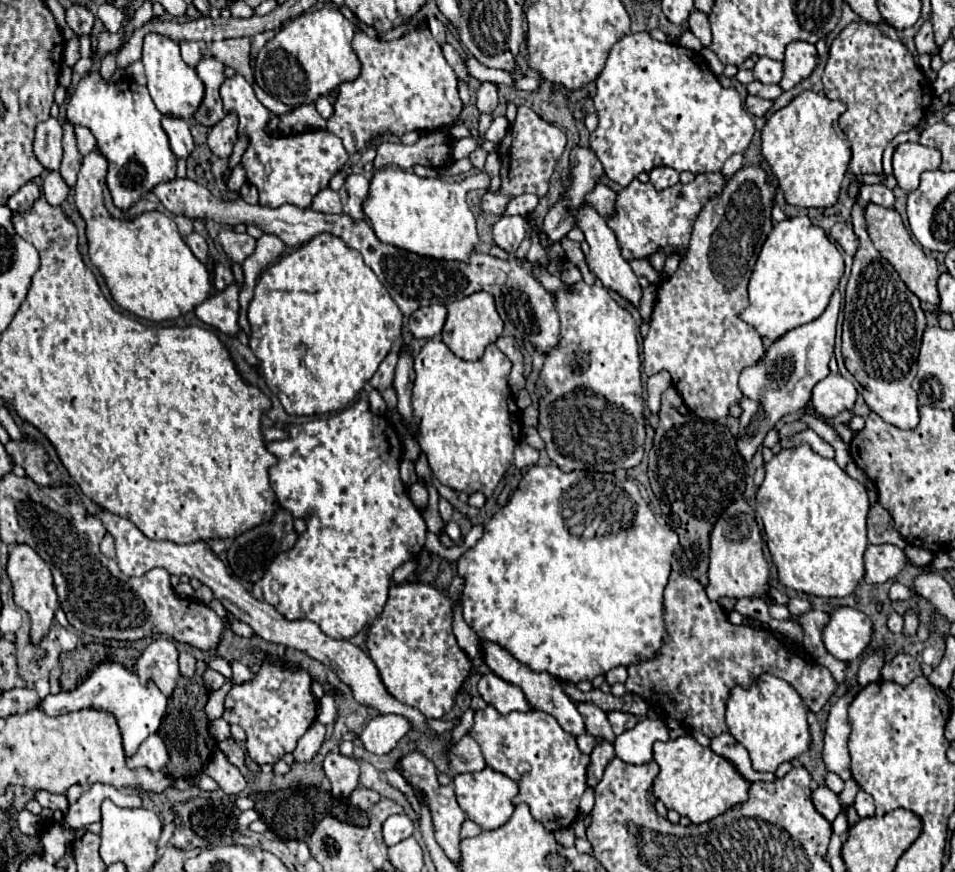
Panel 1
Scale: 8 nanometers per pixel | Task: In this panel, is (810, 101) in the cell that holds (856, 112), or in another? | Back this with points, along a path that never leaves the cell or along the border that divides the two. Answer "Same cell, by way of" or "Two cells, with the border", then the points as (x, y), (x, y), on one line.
Two cells, with the border (822, 92), (829, 99), (842, 101), (846, 107), (846, 111), (839, 117), (838, 122), (839, 127), (851, 142), (849, 174)

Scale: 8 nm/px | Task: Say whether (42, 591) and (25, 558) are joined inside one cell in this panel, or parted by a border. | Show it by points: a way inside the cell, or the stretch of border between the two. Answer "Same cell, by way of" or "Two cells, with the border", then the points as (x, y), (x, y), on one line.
Same cell, by way of (28, 575)

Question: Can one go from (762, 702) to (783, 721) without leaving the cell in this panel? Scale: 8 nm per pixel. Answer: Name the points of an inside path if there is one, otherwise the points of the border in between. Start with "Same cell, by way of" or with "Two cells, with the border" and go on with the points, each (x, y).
Same cell, by way of (772, 713)

